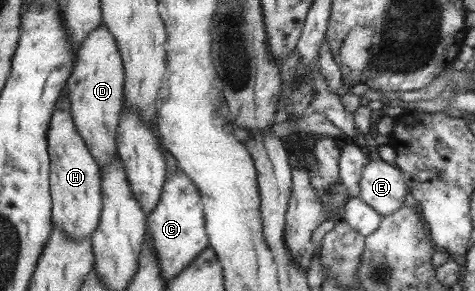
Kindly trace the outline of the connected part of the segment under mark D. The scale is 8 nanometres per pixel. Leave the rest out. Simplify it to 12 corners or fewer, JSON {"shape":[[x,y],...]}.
{"shape":[[102,24],[76,54],[71,116],[104,168],[117,154],[125,69]]}

